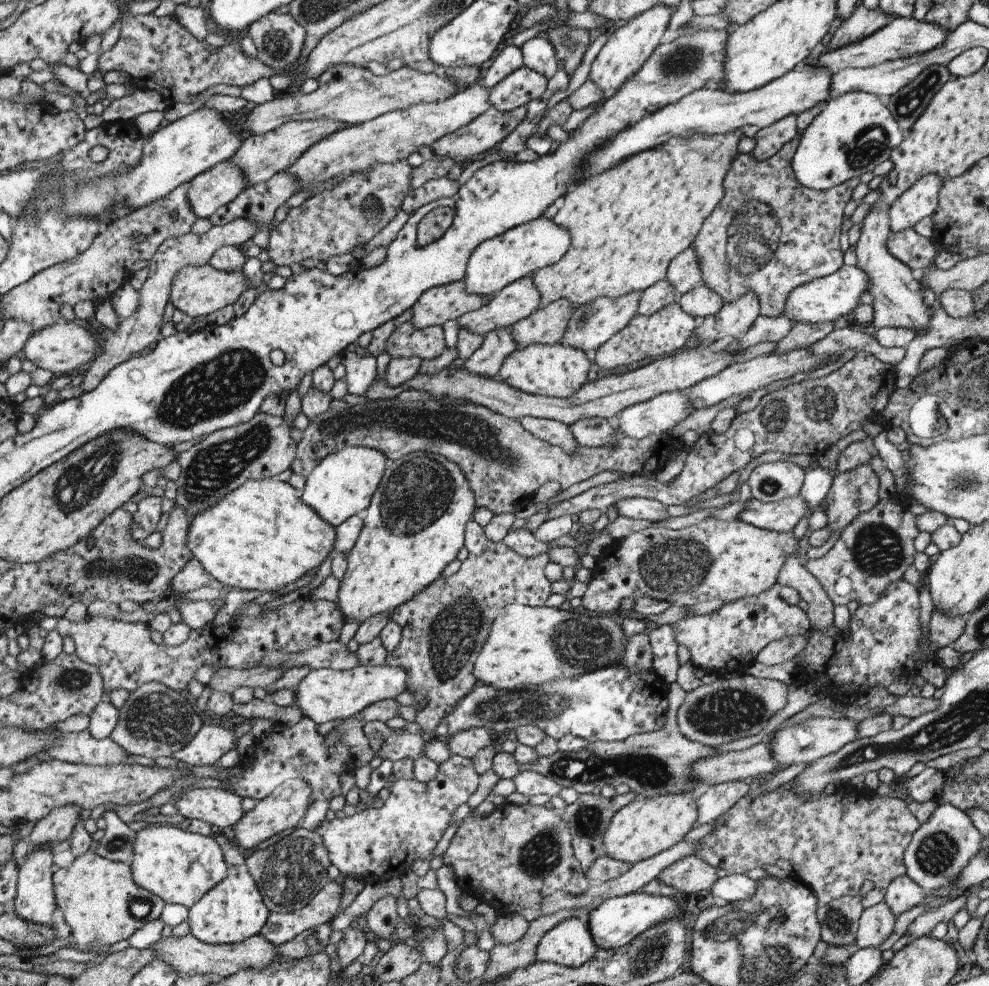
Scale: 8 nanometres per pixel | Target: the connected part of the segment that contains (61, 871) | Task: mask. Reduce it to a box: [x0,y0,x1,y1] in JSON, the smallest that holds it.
[52,851,165,953]

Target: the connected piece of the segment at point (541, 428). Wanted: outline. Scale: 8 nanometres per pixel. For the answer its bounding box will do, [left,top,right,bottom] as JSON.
[519,416,576,454]

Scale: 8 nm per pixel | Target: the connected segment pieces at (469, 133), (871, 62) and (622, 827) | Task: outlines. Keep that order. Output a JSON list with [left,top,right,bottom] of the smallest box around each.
[[431,106,526,160],[812,18,948,73],[602,790,697,866]]

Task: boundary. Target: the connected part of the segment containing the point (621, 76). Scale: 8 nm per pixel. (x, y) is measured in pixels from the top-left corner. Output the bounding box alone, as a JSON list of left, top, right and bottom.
[588,3,673,96]

